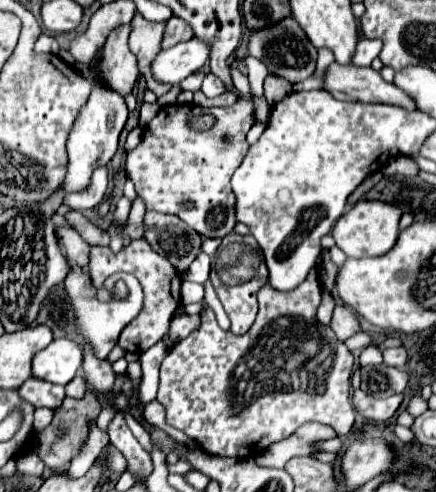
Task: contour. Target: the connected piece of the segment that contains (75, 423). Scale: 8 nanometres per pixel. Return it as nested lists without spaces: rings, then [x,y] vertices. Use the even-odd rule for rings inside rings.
[[[91,388],[85,392],[85,396],[81,400],[65,398],[63,404],[55,410],[55,416],[53,416],[51,424],[37,434],[33,452],[45,462],[47,468],[51,468],[51,470],[65,470],[69,466],[71,458],[79,454],[83,442],[87,440],[87,436],[89,436],[89,422],[93,422],[99,416],[99,410],[101,410],[101,402],[97,398],[97,392],[91,390]],[[71,440],[73,440],[73,450],[71,450]]]

